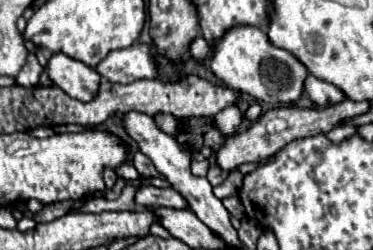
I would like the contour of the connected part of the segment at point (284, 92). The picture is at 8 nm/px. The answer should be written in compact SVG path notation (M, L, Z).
M236 26L224 34L224 38L218 40L216 52L210 54L210 44L198 36L190 44L190 54L204 62L206 58L210 60L212 72L226 82L228 88L244 92L260 102L268 104L292 104L300 100L304 92L304 80L308 76L308 68L292 56L288 50L276 48L270 40L266 30L256 28L256 26Z

